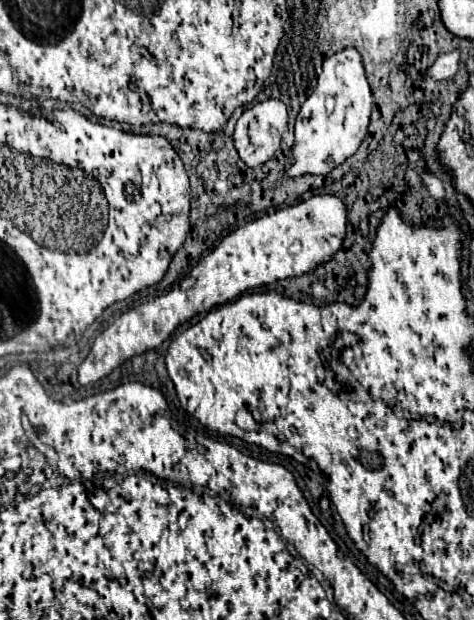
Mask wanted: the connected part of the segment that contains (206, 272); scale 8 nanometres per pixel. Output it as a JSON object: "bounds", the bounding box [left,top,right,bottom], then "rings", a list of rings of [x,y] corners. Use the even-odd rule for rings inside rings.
{"bounds":[79,196,345,384],"rings":[[[313,196],[301,204],[265,214],[227,234],[219,246],[191,270],[191,276],[195,278],[191,288],[173,288],[171,292],[157,296],[143,306],[127,310],[95,338],[91,352],[79,366],[79,384],[93,384],[111,374],[111,370],[125,360],[159,348],[177,326],[185,324],[197,314],[235,300],[247,290],[271,284],[275,280],[301,276],[321,262],[327,262],[343,244],[345,222],[345,204],[337,196]]]}

